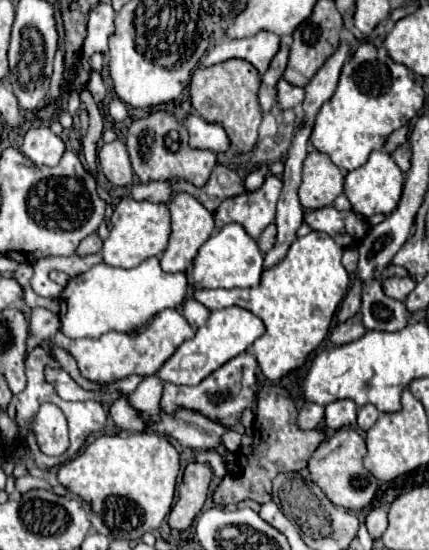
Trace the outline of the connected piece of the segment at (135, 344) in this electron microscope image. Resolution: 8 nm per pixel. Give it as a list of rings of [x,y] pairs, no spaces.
[[[162,310],[160,314],[156,314],[156,318],[152,318],[152,322],[148,322],[148,326],[144,330],[132,332],[132,334],[116,334],[116,332],[108,332],[98,340],[72,340],[66,338],[60,330],[54,336],[56,346],[64,348],[68,354],[72,354],[78,362],[80,374],[92,382],[98,384],[110,384],[116,380],[122,380],[130,374],[138,374],[138,376],[152,376],[156,374],[162,364],[176,352],[176,348],[194,336],[194,330],[190,328],[190,324],[186,322],[186,318],[174,310]]]

